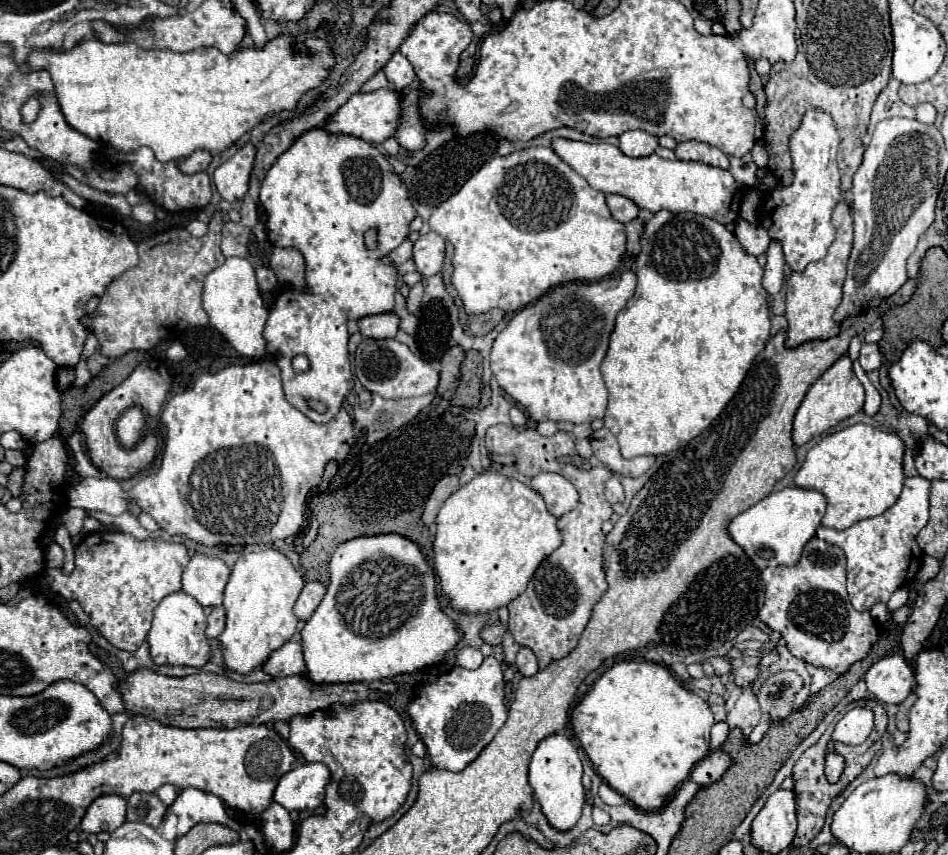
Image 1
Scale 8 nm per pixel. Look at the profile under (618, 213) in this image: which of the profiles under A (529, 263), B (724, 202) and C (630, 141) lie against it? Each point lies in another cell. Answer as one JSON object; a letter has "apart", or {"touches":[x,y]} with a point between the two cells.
{"A":{"touches":[610,212]},"B":{"touches":[625,197]},"C":"apart"}

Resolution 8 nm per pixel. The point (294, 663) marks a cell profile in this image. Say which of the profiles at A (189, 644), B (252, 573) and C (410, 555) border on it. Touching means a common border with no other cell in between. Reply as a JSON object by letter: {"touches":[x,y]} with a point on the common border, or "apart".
{"A":"apart","B":{"touches":[274,650]},"C":{"touches":[302,658]}}

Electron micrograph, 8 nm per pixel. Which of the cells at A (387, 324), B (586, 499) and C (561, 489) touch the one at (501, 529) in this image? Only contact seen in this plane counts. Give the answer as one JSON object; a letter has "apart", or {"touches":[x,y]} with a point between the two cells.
{"A":"apart","B":{"touches":[540,563]},"C":{"touches":[544,500]}}

